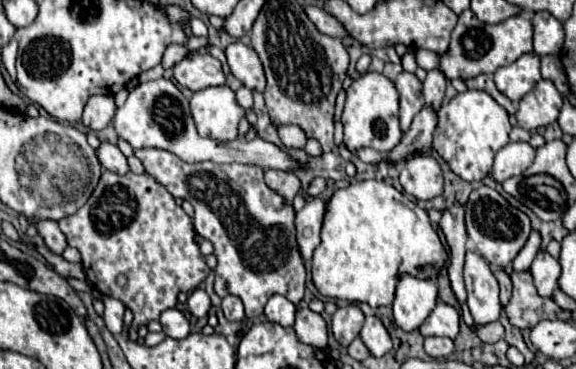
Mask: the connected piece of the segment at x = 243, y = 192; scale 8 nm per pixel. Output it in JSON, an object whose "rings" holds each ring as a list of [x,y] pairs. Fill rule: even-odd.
{"rings":[[[136,149],[134,155],[174,197],[192,203],[196,233],[214,245],[214,255],[218,259],[214,281],[218,297],[240,297],[248,319],[260,317],[266,301],[274,293],[284,295],[294,305],[302,301],[306,269],[296,241],[296,211],[278,191],[266,185],[264,171],[258,165],[216,165],[212,161],[184,163],[164,149]]]}

